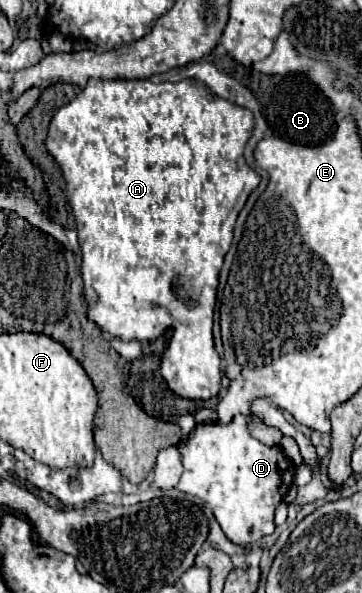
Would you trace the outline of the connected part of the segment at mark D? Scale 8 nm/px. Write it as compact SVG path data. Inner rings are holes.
M235 415L231 423L197 423L197 427L189 433L185 441L181 441L179 453L181 453L181 463L183 463L183 475L177 483L179 491L185 491L189 495L199 497L215 515L217 523L221 525L223 533L227 539L239 547L249 547L253 543L259 543L261 537L273 535L275 523L273 515L277 505L283 501L285 491L283 491L283 473L295 475L295 465L291 459L285 457L283 449L279 445L265 445L259 439L251 437L249 431L251 419L247 415Z

